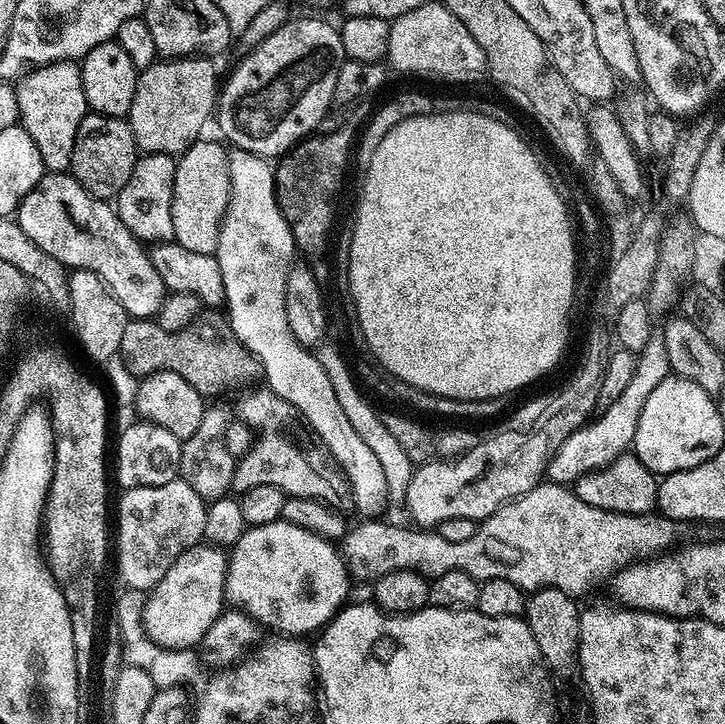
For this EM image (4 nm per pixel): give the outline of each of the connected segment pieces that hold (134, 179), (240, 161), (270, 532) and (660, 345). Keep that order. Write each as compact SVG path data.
M145 152L139 157L126 186L117 194L114 207L122 226L145 245L175 241L172 191L176 177L176 156L161 152Z
M241 148L229 151L228 153L228 168L230 170L230 180L232 182L232 198L228 203L228 213L224 216L224 225L220 228L220 242L215 250L216 261L220 267L220 283L222 285L222 300L226 305L228 303L228 312L226 311L226 319L231 324L234 334L239 340L248 348L249 352L256 357L256 361L260 364L260 371L263 379L268 380L267 387L278 398L282 398L286 402L290 402L290 406L294 406L294 410L300 412L300 418L303 423L307 424L312 429L317 440L323 444L324 449L327 450L328 455L336 462L337 468L343 472L345 478L348 480L348 485L352 488L352 503L355 511L361 512L361 517L376 518L385 511L388 496L386 495L386 473L382 471L382 465L379 464L378 458L370 450L370 446L366 446L366 442L362 442L362 438L358 434L358 430L354 430L354 426L350 426L350 418L346 418L346 414L342 410L342 405L338 402L338 398L334 398L334 386L330 386L330 378L326 374L326 370L320 365L319 355L313 354L309 349L301 346L294 338L294 334L290 330L290 322L287 321L286 316L286 280L290 274L290 270L294 267L294 261L297 259L298 253L296 251L296 243L290 234L290 226L286 226L286 218L282 218L280 208L276 204L276 177L274 175L274 168L271 163L263 156L256 156L252 152L247 152Z
M283 518L266 526L248 527L242 538L231 545L230 552L227 584L224 587L227 603L233 609L247 612L257 625L264 627L265 624L273 628L281 637L304 638L307 632L319 633L349 599L350 573L341 549L333 541L324 540L318 534L310 534L310 530L302 530L302 526L294 526Z
M654 334L637 355L634 378L630 378L626 390L622 390L622 394L618 394L617 400L610 402L608 408L603 409L599 415L589 420L587 424L583 424L578 430L574 430L574 434L570 434L570 438L566 438L562 446L558 446L558 450L548 462L547 479L553 484L572 486L580 477L589 472L597 472L599 468L604 468L618 457L625 455L632 448L632 439L638 430L638 418L642 418L642 406L646 406L646 398L654 394L654 389L668 375L670 369L664 337Z

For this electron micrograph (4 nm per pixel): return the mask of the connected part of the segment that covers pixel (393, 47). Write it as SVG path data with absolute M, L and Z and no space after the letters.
M429 2L402 14L391 21L390 46L387 63L400 72L417 72L420 76L437 76L440 80L453 80L456 84L472 84L485 79L488 63L482 46L474 42L470 30L458 22L458 18L442 2Z

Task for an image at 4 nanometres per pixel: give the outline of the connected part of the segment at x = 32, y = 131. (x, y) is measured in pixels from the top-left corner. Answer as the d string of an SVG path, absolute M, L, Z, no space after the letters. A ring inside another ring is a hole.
M59 60L33 67L29 72L32 73L15 85L19 123L28 131L30 138L34 138L34 146L38 146L38 154L42 154L45 169L48 172L68 172L72 166L78 126L82 126L82 118L90 111L82 90L80 65L75 60Z

